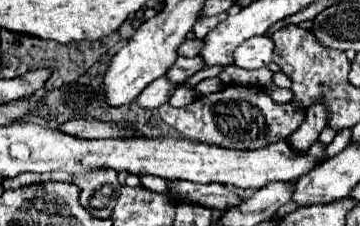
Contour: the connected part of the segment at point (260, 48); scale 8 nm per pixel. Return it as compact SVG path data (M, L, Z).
M265 35L251 37L233 51L233 65L241 69L259 69L271 63L273 41Z

